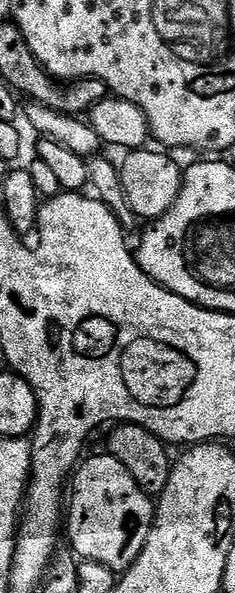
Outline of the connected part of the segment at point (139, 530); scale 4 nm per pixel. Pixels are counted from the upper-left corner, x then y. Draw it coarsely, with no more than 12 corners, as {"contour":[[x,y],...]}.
{"contour":[[107,453],[70,479],[66,539],[123,573],[154,503]]}

